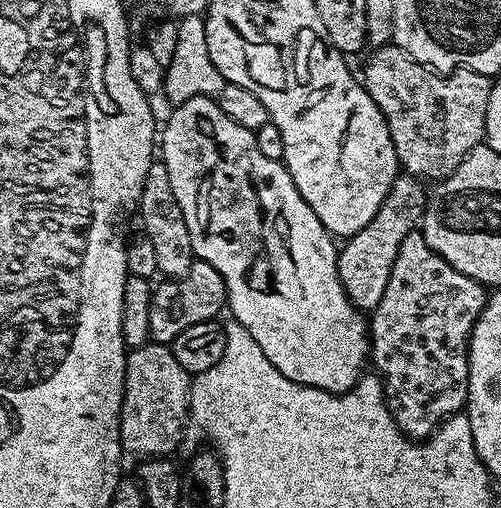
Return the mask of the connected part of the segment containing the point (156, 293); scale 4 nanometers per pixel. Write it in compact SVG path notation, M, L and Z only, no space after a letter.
M194 260L187 275L172 279L161 279L156 282L151 299L151 327L149 336L156 344L172 346L175 335L195 327L195 323L214 320L220 309L226 308L225 280L211 263Z

